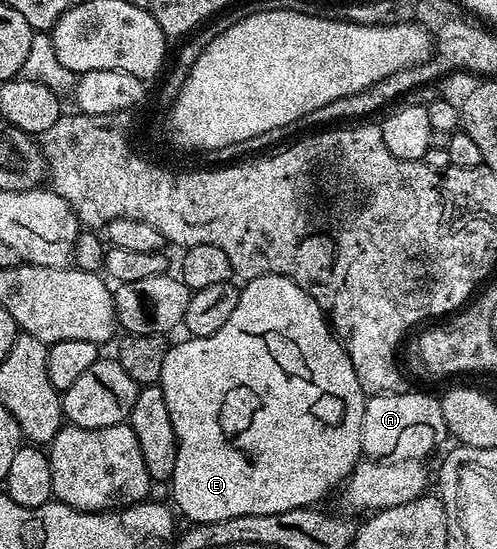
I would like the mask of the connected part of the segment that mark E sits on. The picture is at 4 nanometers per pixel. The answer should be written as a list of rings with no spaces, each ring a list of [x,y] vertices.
[[[260,276],[244,281],[239,294],[239,306],[227,318],[226,324],[210,336],[185,338],[182,344],[168,349],[163,358],[163,370],[159,387],[167,398],[167,414],[171,414],[171,426],[175,426],[177,457],[171,481],[171,500],[176,511],[193,524],[215,523],[237,518],[239,515],[279,514],[296,508],[317,506],[320,500],[338,486],[344,485],[363,456],[361,431],[367,394],[355,378],[351,358],[345,353],[345,345],[337,339],[325,312],[302,288],[288,276]]]

